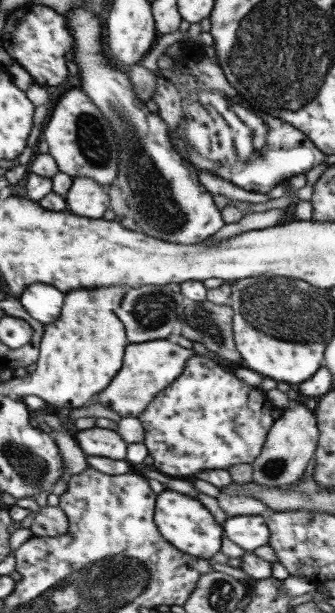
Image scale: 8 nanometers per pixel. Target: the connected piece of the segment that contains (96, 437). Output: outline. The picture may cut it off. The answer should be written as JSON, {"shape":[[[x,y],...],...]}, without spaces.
{"shape":[[[91,427],[80,430],[75,438],[86,456],[104,456],[112,460],[122,460],[126,454],[126,444],[120,436],[106,428]]]}

